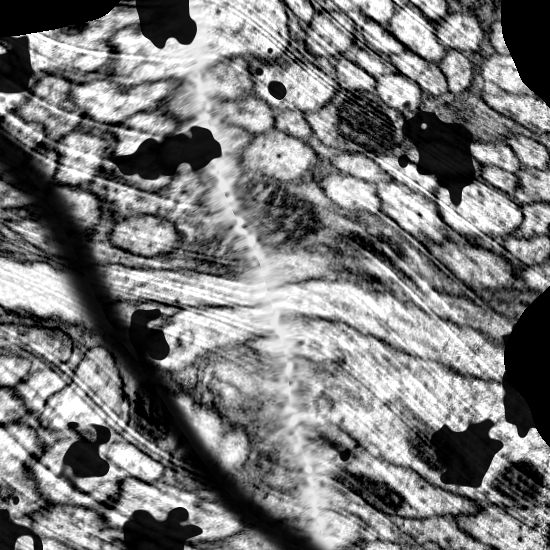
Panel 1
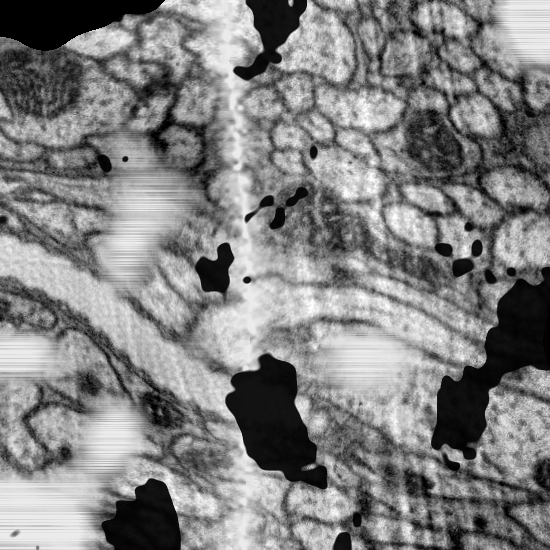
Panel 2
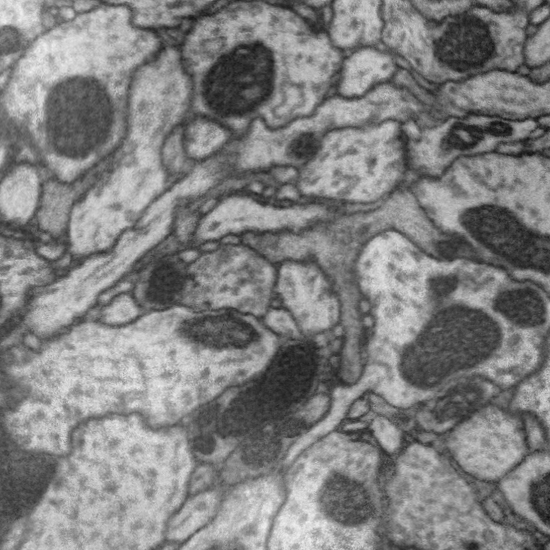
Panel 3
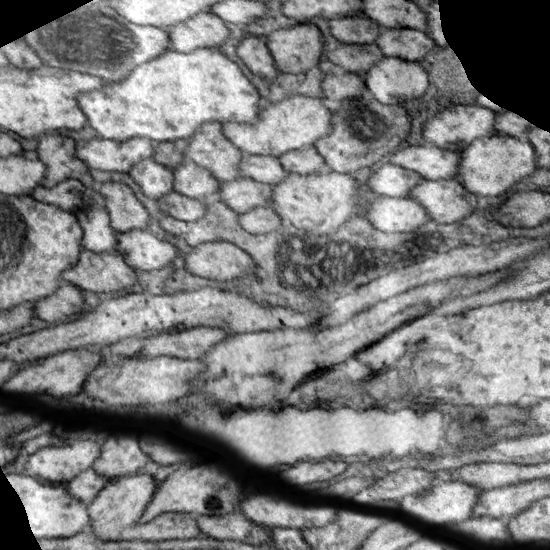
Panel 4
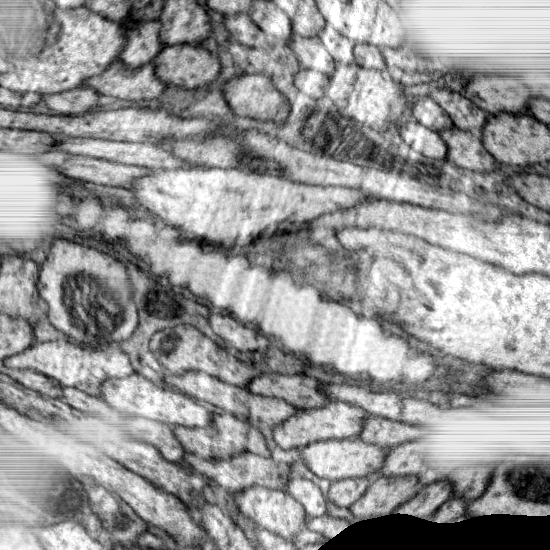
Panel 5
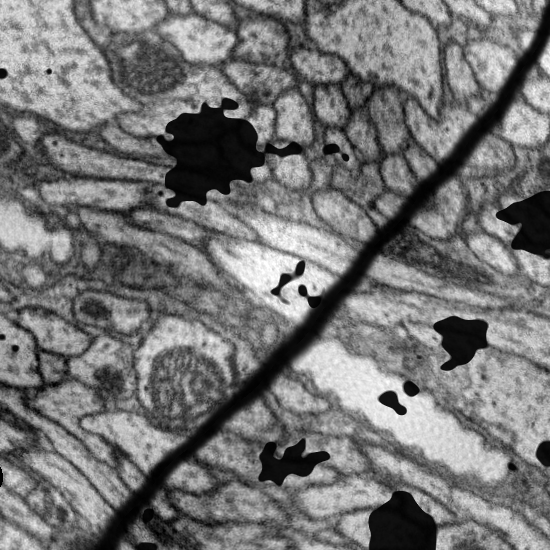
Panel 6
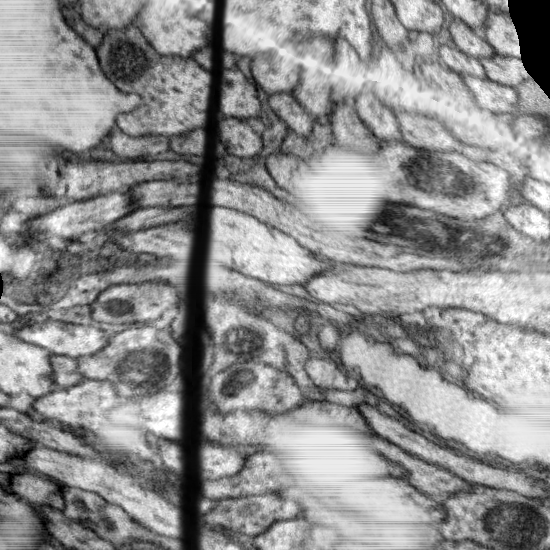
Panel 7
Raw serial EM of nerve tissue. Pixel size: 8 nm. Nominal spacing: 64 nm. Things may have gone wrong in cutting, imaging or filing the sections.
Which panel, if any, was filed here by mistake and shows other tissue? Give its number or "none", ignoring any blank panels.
3

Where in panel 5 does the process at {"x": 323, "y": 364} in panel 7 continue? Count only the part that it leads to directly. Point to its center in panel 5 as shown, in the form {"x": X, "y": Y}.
{"x": 242, "y": 339}

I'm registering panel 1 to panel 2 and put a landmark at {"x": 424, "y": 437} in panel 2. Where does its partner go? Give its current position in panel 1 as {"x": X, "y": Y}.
{"x": 405, "y": 447}

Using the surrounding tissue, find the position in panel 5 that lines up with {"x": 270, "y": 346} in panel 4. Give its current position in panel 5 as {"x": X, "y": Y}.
{"x": 255, "y": 189}

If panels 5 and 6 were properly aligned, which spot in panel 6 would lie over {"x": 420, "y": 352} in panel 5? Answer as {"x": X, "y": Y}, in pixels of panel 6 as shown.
{"x": 466, "y": 436}

